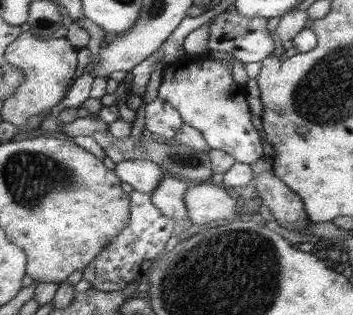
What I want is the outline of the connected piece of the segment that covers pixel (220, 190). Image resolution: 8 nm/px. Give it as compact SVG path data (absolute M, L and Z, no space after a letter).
M211 182L189 183L184 192L186 216L194 224L208 224L216 220L232 220L237 216L236 202L224 188Z

